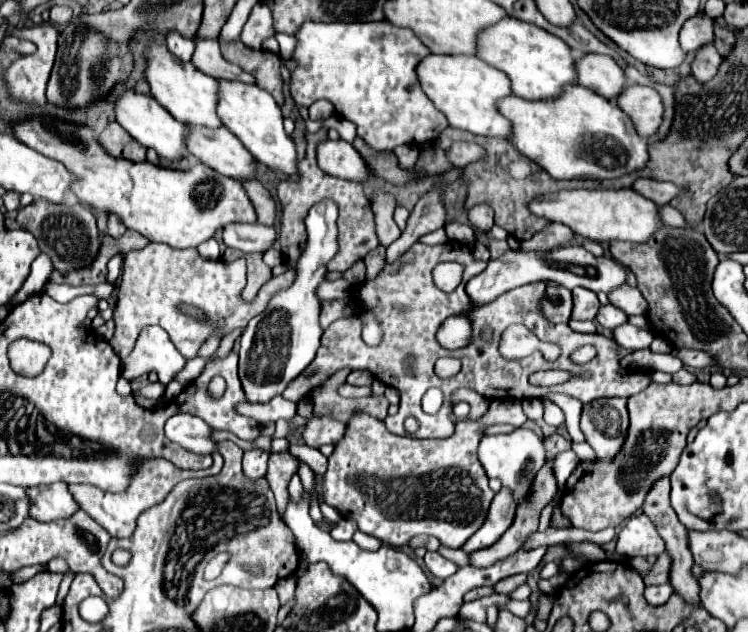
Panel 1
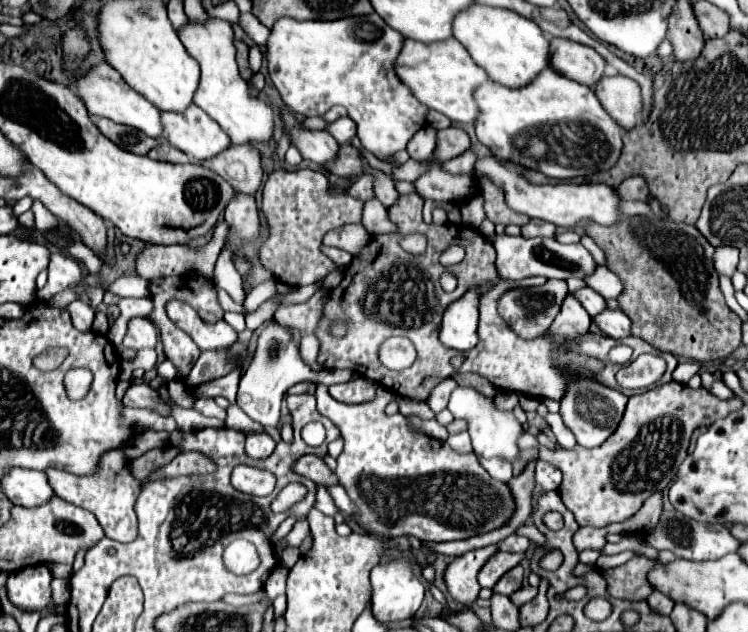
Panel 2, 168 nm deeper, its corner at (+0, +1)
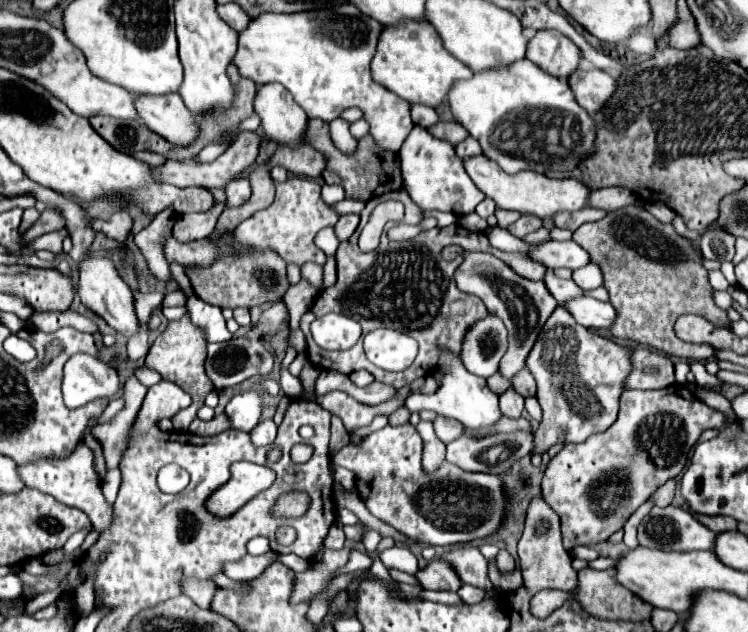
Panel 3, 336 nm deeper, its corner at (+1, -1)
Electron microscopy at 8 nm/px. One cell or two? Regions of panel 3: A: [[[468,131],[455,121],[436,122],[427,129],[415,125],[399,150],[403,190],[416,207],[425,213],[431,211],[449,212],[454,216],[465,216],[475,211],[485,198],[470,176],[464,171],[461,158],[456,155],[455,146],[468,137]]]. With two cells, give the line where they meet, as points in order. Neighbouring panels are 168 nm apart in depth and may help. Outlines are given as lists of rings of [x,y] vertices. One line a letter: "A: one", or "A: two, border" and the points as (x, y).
A: two, border (427, 129), (431, 135), (447, 139), (454, 146)

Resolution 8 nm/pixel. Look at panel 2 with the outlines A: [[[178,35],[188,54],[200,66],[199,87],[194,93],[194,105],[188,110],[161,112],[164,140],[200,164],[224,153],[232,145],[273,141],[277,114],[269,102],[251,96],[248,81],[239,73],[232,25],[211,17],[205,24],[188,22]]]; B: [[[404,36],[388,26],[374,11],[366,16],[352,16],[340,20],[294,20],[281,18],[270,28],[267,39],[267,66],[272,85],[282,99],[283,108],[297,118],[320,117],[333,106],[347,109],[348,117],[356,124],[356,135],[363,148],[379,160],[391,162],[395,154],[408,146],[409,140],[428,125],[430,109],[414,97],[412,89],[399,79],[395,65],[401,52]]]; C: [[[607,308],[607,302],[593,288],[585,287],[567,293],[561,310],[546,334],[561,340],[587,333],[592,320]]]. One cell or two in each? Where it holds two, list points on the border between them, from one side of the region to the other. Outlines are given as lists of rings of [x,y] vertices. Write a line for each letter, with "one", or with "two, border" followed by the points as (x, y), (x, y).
A: two, border (194, 105), (200, 107), (226, 133), (232, 144)
B: one
C: two, border (571, 293), (583, 306), (592, 319)

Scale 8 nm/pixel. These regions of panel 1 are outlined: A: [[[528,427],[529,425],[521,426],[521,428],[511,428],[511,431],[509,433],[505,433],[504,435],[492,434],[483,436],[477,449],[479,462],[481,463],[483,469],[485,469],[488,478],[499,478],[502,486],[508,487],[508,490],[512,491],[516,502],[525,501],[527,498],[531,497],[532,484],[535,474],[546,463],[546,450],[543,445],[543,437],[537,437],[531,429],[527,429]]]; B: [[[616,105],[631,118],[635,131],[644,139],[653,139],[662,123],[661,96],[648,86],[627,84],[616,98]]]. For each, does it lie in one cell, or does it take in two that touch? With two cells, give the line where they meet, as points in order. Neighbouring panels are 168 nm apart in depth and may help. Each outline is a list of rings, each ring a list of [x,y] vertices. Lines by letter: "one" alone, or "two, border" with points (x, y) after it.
A: one
B: one

